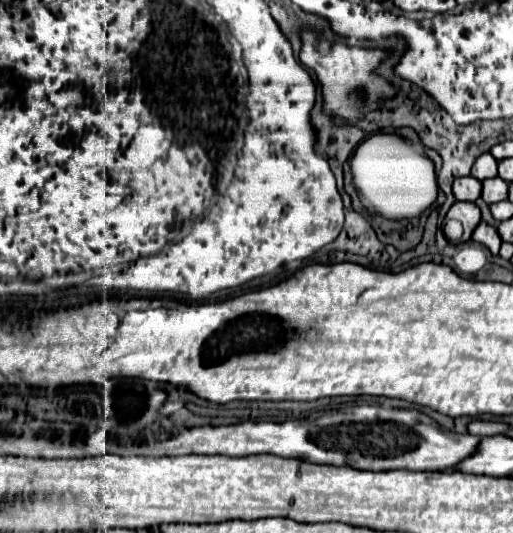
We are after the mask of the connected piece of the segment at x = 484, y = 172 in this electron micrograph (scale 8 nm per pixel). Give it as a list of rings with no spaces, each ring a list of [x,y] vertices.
[[[483,153],[481,157],[477,157],[473,169],[471,169],[471,175],[479,181],[485,181],[485,179],[491,179],[497,175],[497,161],[493,159],[491,153]]]

